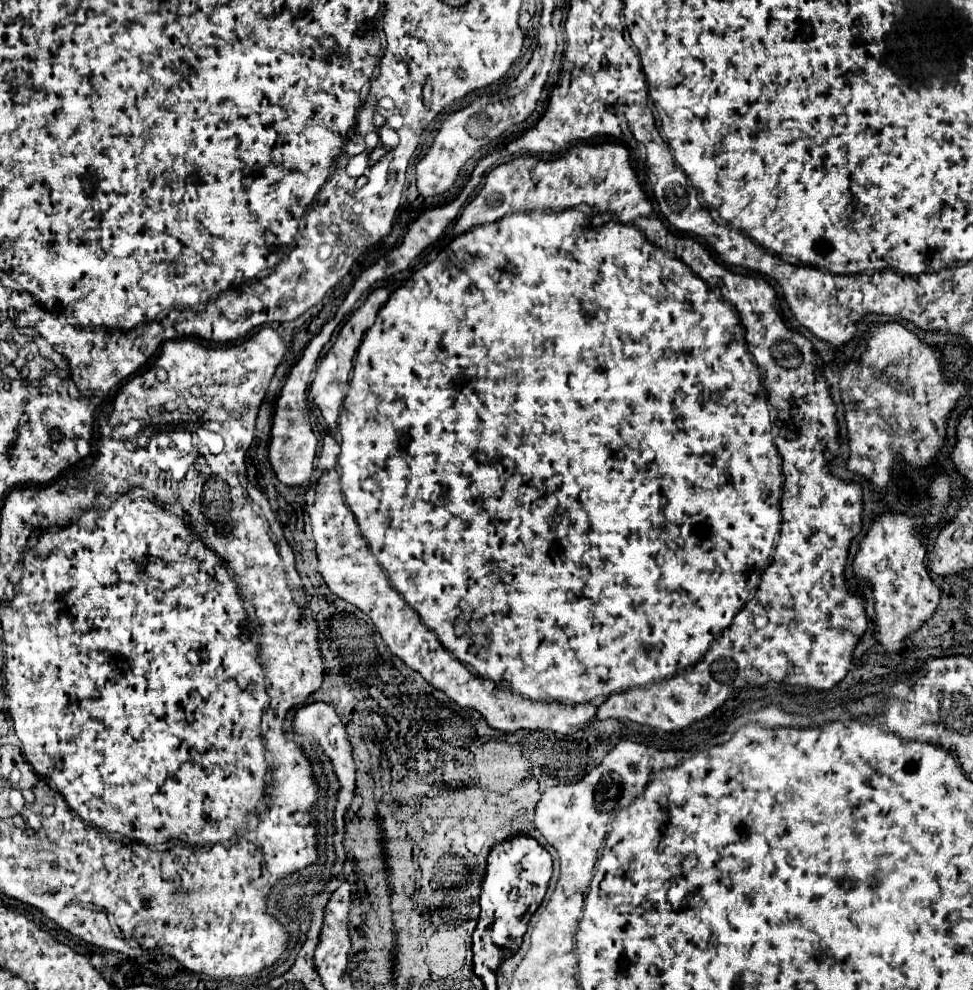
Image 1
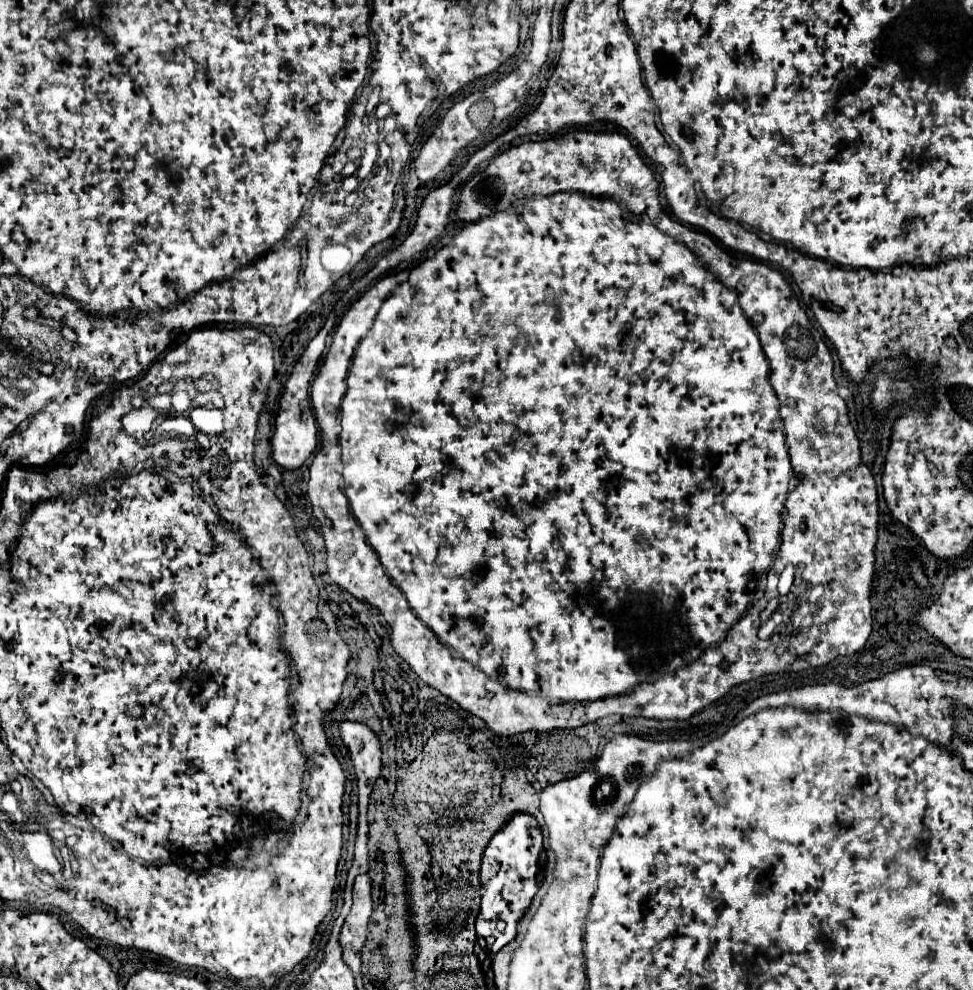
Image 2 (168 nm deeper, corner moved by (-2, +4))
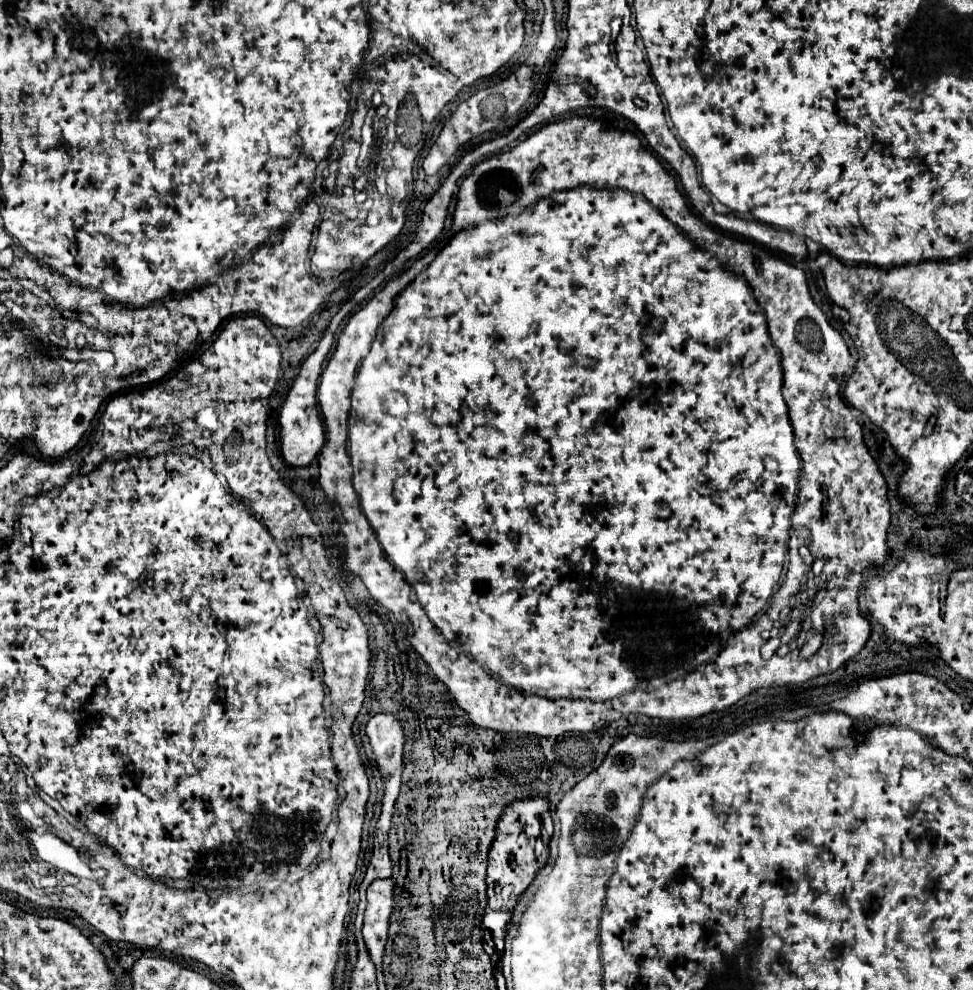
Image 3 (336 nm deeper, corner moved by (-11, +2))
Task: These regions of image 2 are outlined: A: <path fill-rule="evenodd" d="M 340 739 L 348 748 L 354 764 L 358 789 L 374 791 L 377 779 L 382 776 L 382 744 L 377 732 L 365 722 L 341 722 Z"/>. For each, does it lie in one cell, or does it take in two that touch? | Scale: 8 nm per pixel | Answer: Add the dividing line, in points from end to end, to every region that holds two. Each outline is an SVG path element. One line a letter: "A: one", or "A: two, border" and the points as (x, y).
A: one

